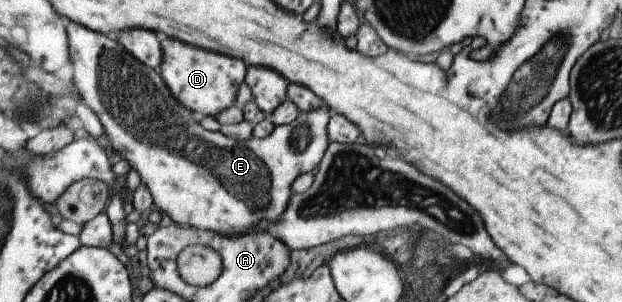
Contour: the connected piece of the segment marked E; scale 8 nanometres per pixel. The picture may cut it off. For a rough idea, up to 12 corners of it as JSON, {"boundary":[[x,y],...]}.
{"boundary":[[67,22],[73,86],[175,225],[264,233],[328,146],[203,130],[159,74]]}

